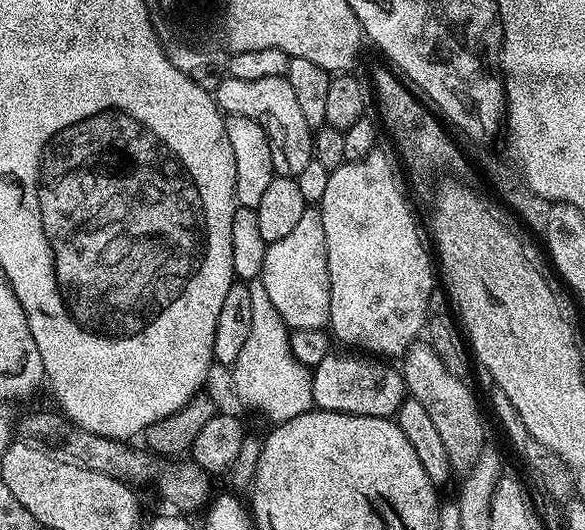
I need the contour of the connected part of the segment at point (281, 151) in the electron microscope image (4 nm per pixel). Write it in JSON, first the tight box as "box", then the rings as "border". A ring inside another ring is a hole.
{"box":[215,77,314,176],"border":[[[227,77],[217,86],[215,98],[225,115],[251,117],[251,121],[259,121],[259,125],[263,125],[263,133],[267,133],[271,141],[271,153],[278,176],[299,176],[314,160],[314,128],[309,127],[303,118],[295,93],[285,77],[263,77],[260,81],[239,81]]]}

